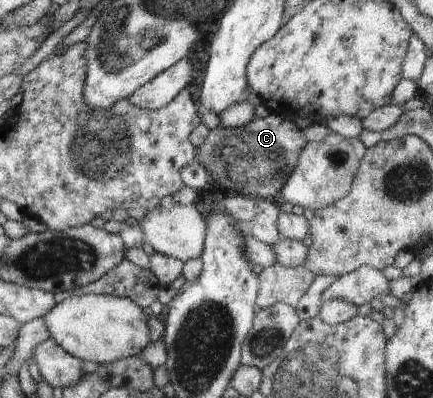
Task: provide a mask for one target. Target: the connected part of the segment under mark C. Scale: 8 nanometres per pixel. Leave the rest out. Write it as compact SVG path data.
M270 113L264 118L253 119L242 129L219 126L211 130L204 144L197 148L197 158L215 180L216 188L221 189L222 192L235 190L237 193L247 194L247 196L253 195L256 198L274 200L296 169L301 151L304 150L307 143L309 141L294 121L283 115Z

